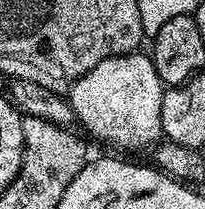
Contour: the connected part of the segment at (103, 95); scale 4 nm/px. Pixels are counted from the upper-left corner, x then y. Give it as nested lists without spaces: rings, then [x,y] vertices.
[[[142,54],[108,57],[72,84],[68,92],[70,108],[74,110],[77,122],[86,126],[88,134],[122,147],[149,148],[163,138],[164,84],[156,73],[153,58]]]

